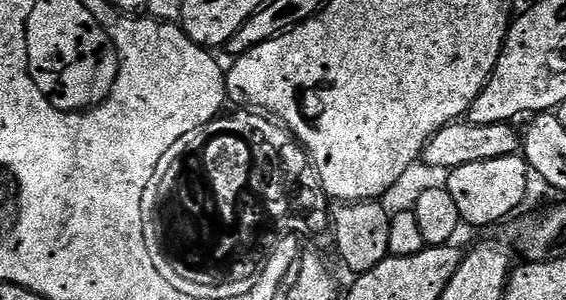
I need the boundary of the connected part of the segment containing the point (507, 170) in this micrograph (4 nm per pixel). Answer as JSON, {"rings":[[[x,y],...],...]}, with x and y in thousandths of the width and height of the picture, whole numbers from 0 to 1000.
{"rings":[[[905,513],[894,527],[818,547],[792,570],[790,593],[790,630],[797,640],[797,667],[804,667],[811,690],[816,743],[823,757],[871,753],[876,740],[890,743],[898,713],[912,717],[922,697],[919,687],[926,680],[928,643],[935,633],[938,570],[926,523]]]}

